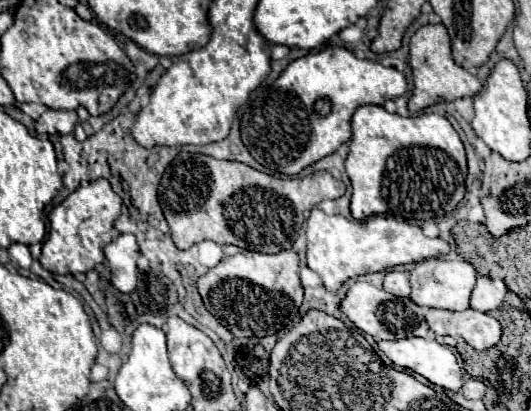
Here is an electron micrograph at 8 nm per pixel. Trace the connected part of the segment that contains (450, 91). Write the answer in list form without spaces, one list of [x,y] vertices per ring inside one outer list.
[[[444,25],[420,27],[410,39],[410,59],[408,61],[412,67],[412,75],[414,75],[412,96],[408,101],[408,109],[412,114],[438,103],[440,99],[456,101],[460,97],[474,97],[482,89],[480,81],[474,75],[470,75],[466,69],[458,67],[452,61],[450,37],[448,37],[448,31]]]

